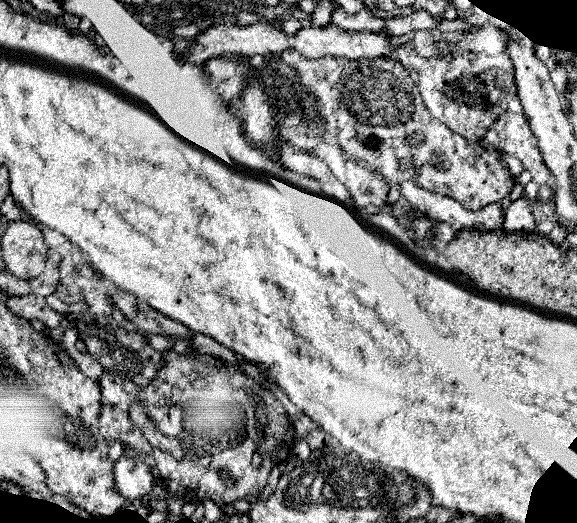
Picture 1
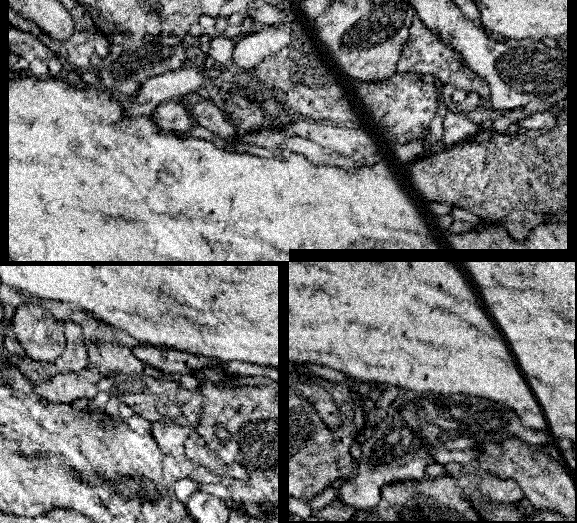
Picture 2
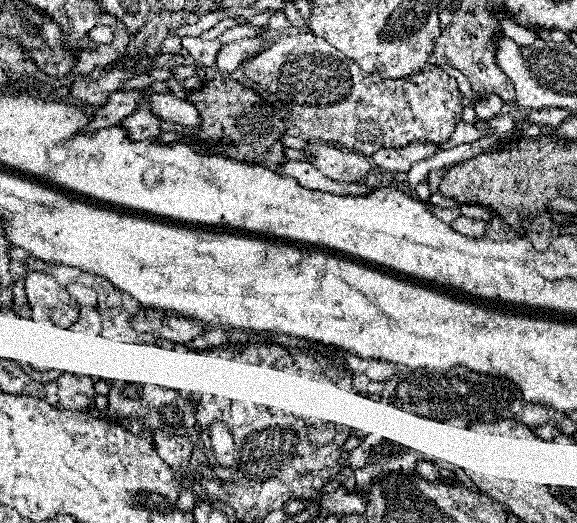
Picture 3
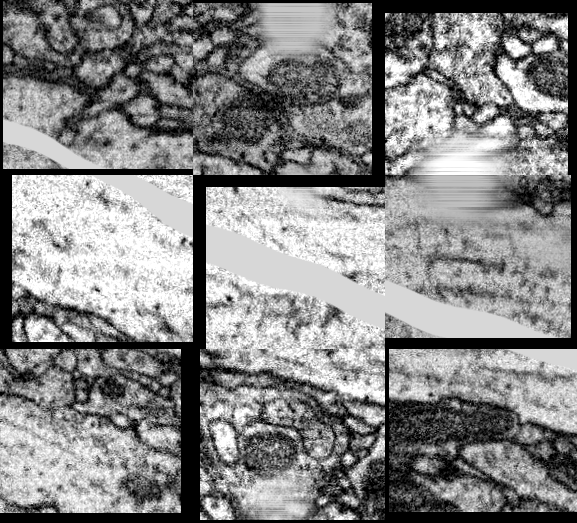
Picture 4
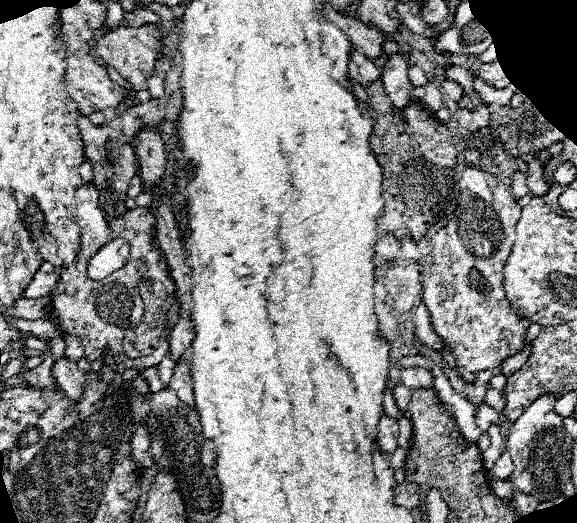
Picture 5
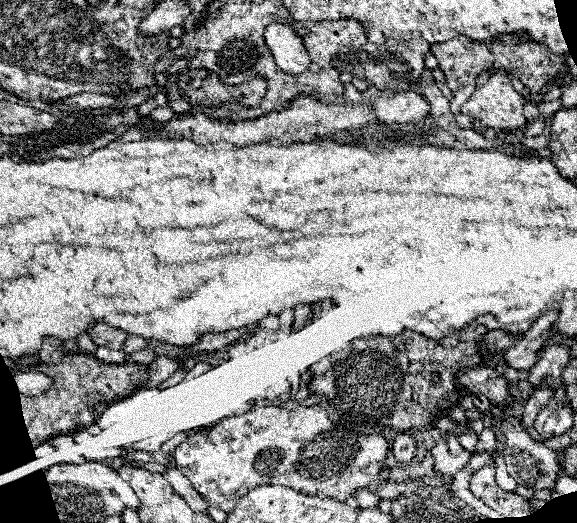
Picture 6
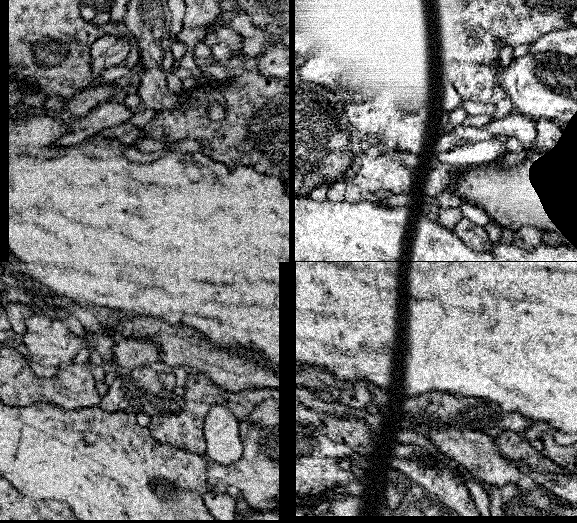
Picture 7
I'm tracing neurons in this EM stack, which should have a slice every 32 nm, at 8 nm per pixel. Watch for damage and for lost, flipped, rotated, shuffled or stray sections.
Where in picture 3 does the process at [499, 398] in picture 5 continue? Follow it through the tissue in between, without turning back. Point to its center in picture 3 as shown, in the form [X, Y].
[487, 108]

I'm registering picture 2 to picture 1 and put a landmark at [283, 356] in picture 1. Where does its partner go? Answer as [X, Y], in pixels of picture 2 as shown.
[331, 344]

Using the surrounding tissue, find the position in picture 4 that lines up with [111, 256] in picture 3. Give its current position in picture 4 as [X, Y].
[109, 300]

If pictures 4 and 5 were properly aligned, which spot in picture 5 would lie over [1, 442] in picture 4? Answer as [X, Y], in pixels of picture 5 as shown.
[14, 49]

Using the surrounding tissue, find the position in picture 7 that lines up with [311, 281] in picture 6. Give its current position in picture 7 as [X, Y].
[299, 214]

